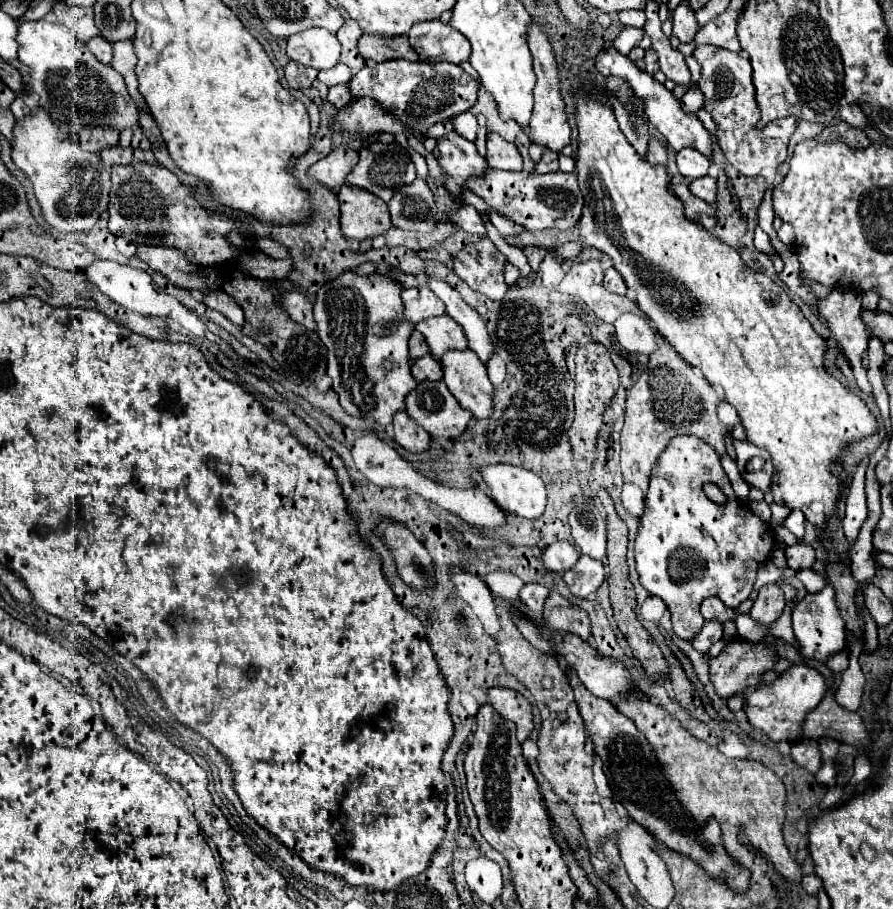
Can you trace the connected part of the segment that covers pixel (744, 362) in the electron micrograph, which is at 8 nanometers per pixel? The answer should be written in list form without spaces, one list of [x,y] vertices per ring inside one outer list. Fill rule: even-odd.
[[[579,95],[577,127],[577,177],[585,197],[583,215],[579,219],[583,243],[611,257],[613,267],[637,295],[635,301],[639,309],[655,323],[655,329],[689,365],[697,367],[711,385],[725,391],[725,399],[741,417],[747,439],[771,453],[775,465],[775,483],[771,487],[775,503],[803,511],[809,523],[825,529],[825,521],[835,511],[839,497],[839,479],[831,473],[829,465],[839,459],[841,447],[847,441],[867,437],[877,429],[875,417],[859,395],[825,373],[825,341],[813,331],[787,291],[775,285],[767,275],[747,271],[735,247],[685,219],[681,201],[671,195],[667,185],[667,169],[651,167],[647,161],[639,159],[621,133],[611,107]]]

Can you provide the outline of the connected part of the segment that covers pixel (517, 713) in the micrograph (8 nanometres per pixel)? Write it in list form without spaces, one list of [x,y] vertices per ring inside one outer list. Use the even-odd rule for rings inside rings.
[[[493,687],[489,689],[489,701],[505,719],[511,719],[517,725],[517,739],[521,743],[531,737],[531,731],[535,727],[531,705],[519,691]]]

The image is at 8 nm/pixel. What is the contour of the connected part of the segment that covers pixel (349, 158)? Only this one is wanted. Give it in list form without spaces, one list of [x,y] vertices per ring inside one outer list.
[[[339,147],[339,149],[333,149],[321,161],[313,163],[307,173],[311,179],[323,183],[327,189],[339,191],[339,187],[347,181],[347,175],[355,167],[357,159],[359,159],[359,153],[355,149]]]

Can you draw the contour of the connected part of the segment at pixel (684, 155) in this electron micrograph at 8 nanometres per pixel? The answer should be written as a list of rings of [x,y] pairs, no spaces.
[[[681,149],[677,153],[677,167],[679,173],[687,179],[697,179],[697,177],[705,177],[707,169],[709,169],[709,159],[705,155],[701,155],[699,151],[693,149]]]

